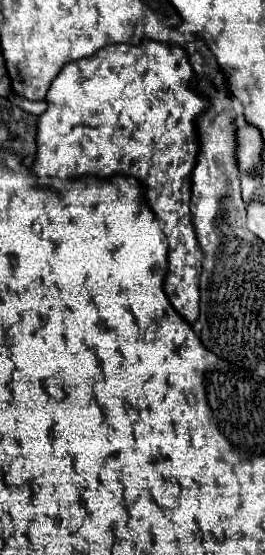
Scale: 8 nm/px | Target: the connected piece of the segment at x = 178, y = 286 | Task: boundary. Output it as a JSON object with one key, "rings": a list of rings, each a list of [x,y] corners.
{"rings":[[[152,39],[142,41],[140,45],[108,45],[100,51],[96,51],[96,55],[68,63],[60,75],[52,81],[50,91],[46,95],[46,103],[48,109],[38,117],[38,153],[36,153],[36,163],[34,163],[34,171],[40,177],[56,177],[56,179],[64,179],[64,177],[80,177],[80,175],[98,175],[98,177],[110,177],[114,173],[122,173],[122,165],[130,165],[126,169],[126,173],[132,179],[140,179],[146,187],[146,201],[150,205],[150,209],[154,211],[158,225],[162,229],[162,233],[168,239],[168,255],[166,255],[166,279],[164,279],[164,291],[170,299],[170,303],[174,305],[174,309],[188,321],[194,323],[198,319],[198,283],[200,283],[200,273],[202,273],[202,251],[200,251],[200,243],[196,239],[196,229],[192,227],[192,213],[190,213],[190,185],[192,185],[192,169],[196,165],[196,157],[200,151],[200,141],[198,141],[198,131],[196,131],[196,117],[204,111],[204,107],[208,107],[208,99],[204,95],[200,95],[200,91],[196,91],[196,79],[194,79],[194,71],[192,65],[188,63],[188,53],[178,47],[178,45],[166,45],[166,43],[158,43]]]}

